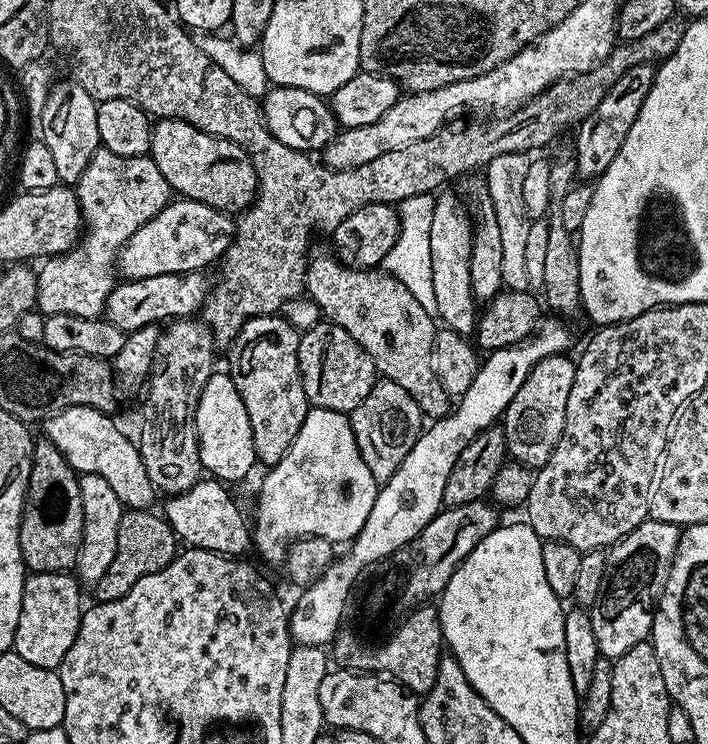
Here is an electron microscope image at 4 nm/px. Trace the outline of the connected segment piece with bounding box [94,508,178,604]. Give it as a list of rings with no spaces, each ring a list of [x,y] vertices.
[[[129,508],[118,522],[118,550],[114,550],[114,562],[110,562],[106,574],[94,585],[95,599],[101,604],[122,598],[146,574],[154,574],[165,568],[178,555],[178,537],[163,515],[143,508]]]

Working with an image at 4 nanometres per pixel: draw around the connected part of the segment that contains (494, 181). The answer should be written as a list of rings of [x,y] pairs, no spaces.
[[[527,152],[498,154],[486,166],[486,183],[490,202],[494,202],[494,214],[498,218],[498,231],[502,234],[502,278],[504,288],[513,292],[529,291],[526,278],[526,242],[530,239],[532,221],[526,214],[526,205],[522,203],[522,185],[526,182],[526,169],[530,167]]]

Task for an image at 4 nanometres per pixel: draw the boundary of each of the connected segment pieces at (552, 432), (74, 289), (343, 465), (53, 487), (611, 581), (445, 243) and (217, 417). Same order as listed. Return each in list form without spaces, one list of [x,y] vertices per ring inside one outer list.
[[[568,354],[547,356],[535,364],[502,417],[507,455],[533,470],[538,470],[548,461],[554,446],[558,446],[558,438],[562,438],[566,398],[570,398],[570,386],[574,386],[576,373],[576,365],[570,357]]]
[[[103,146],[86,162],[74,191],[82,209],[83,239],[71,252],[41,263],[44,265],[36,272],[36,308],[45,316],[103,317],[106,298],[110,298],[110,290],[118,283],[120,248],[134,230],[153,220],[169,204],[174,191],[150,155],[123,156]]]
[[[309,407],[302,422],[302,430],[294,438],[290,450],[277,464],[267,469],[260,484],[260,497],[256,500],[256,524],[254,520],[254,540],[260,544],[287,545],[293,538],[317,536],[333,542],[355,541],[356,535],[364,528],[366,518],[370,518],[372,507],[378,495],[378,485],[370,466],[362,462],[358,442],[354,438],[351,419],[343,412]]]
[[[40,438],[32,445],[32,469],[28,489],[24,492],[24,513],[20,519],[20,549],[25,569],[32,572],[62,572],[71,569],[82,546],[82,494],[80,476],[68,465],[66,458],[46,438]]]
[[[646,519],[635,528],[630,534],[626,534],[617,544],[611,545],[610,551],[608,552],[608,561],[606,562],[606,574],[602,578],[602,586],[600,587],[600,593],[595,602],[590,605],[590,615],[592,618],[592,625],[594,626],[594,638],[598,642],[598,650],[600,651],[601,657],[605,660],[616,661],[620,656],[626,654],[632,646],[637,646],[638,643],[642,643],[649,639],[652,630],[652,616],[656,613],[656,601],[662,594],[664,589],[664,583],[668,577],[668,571],[672,565],[672,559],[676,553],[676,547],[680,541],[680,533],[682,531],[681,525],[671,524],[670,522],[658,522],[654,519]]]
[[[436,196],[434,218],[430,221],[430,270],[434,282],[434,309],[439,323],[457,336],[471,337],[478,323],[478,301],[470,286],[472,217],[468,209],[452,196]]]
[[[213,371],[202,390],[196,411],[196,437],[200,443],[200,467],[209,477],[221,482],[240,480],[252,467],[257,467],[250,418],[227,371]]]

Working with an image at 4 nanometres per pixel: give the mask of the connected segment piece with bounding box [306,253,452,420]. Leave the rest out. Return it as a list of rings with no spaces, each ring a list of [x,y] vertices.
[[[320,254],[309,261],[306,294],[329,323],[342,326],[366,350],[381,377],[397,382],[398,386],[414,398],[421,415],[437,420],[451,412],[452,398],[434,374],[432,366],[432,344],[438,331],[437,321],[433,313],[422,306],[396,277],[383,270],[346,267],[333,255]]]

